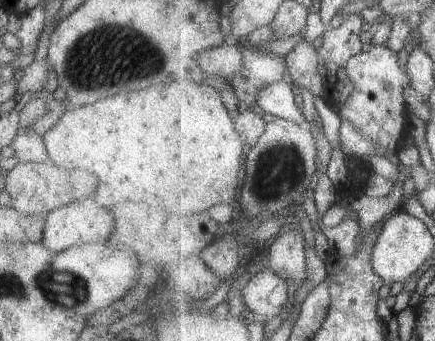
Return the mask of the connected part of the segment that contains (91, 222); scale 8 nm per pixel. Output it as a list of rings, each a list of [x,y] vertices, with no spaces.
[[[83,200],[83,202],[75,202],[75,204],[69,204],[69,206],[57,208],[57,210],[47,214],[44,225],[41,244],[45,248],[49,248],[51,252],[63,252],[69,246],[79,246],[79,244],[87,244],[87,242],[103,244],[103,242],[109,240],[109,236],[115,228],[113,216],[105,208],[97,206],[95,200]]]

